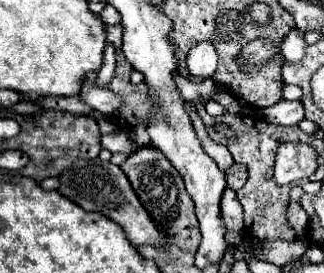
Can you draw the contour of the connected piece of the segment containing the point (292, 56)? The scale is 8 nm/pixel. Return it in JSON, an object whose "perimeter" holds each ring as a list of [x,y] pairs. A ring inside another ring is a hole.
{"perimeter":[[[292,28],[288,32],[288,36],[282,40],[280,44],[280,50],[282,50],[282,56],[286,62],[298,62],[300,56],[304,56],[306,52],[306,40],[304,40],[304,34],[298,30],[298,28]]]}

